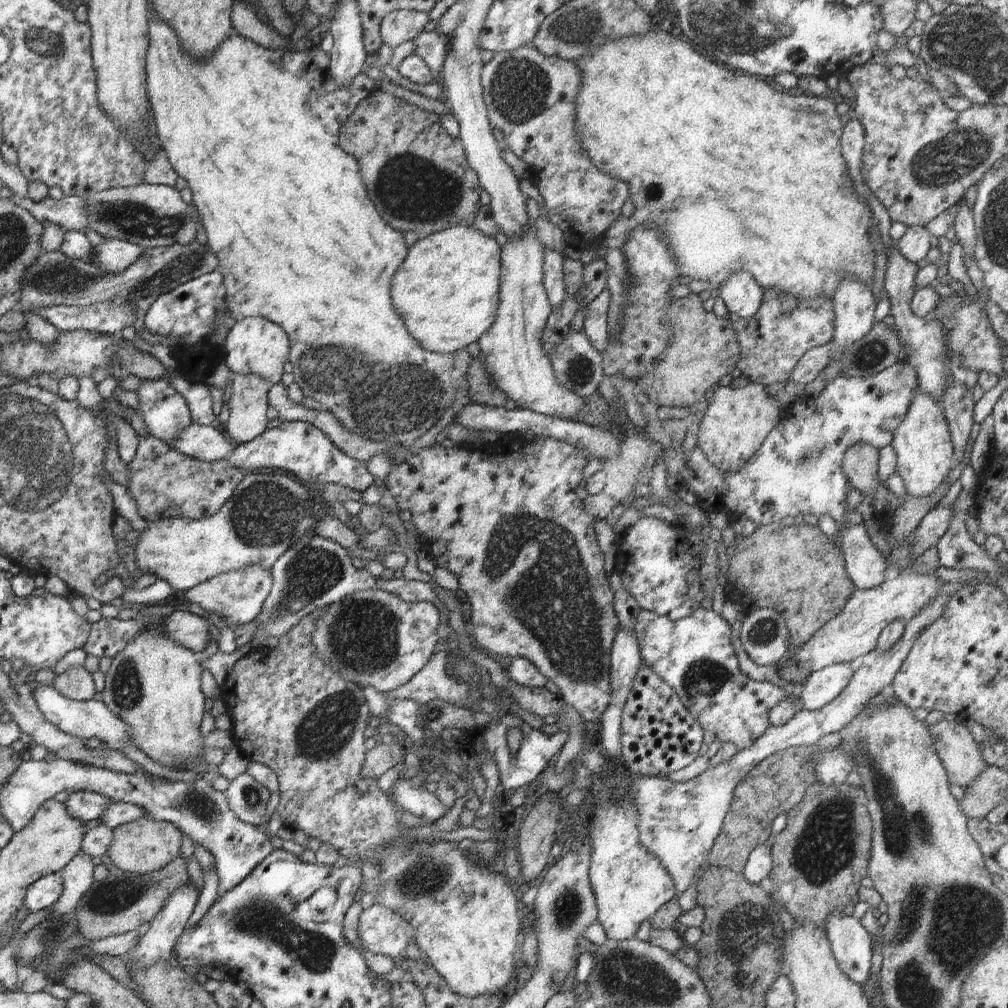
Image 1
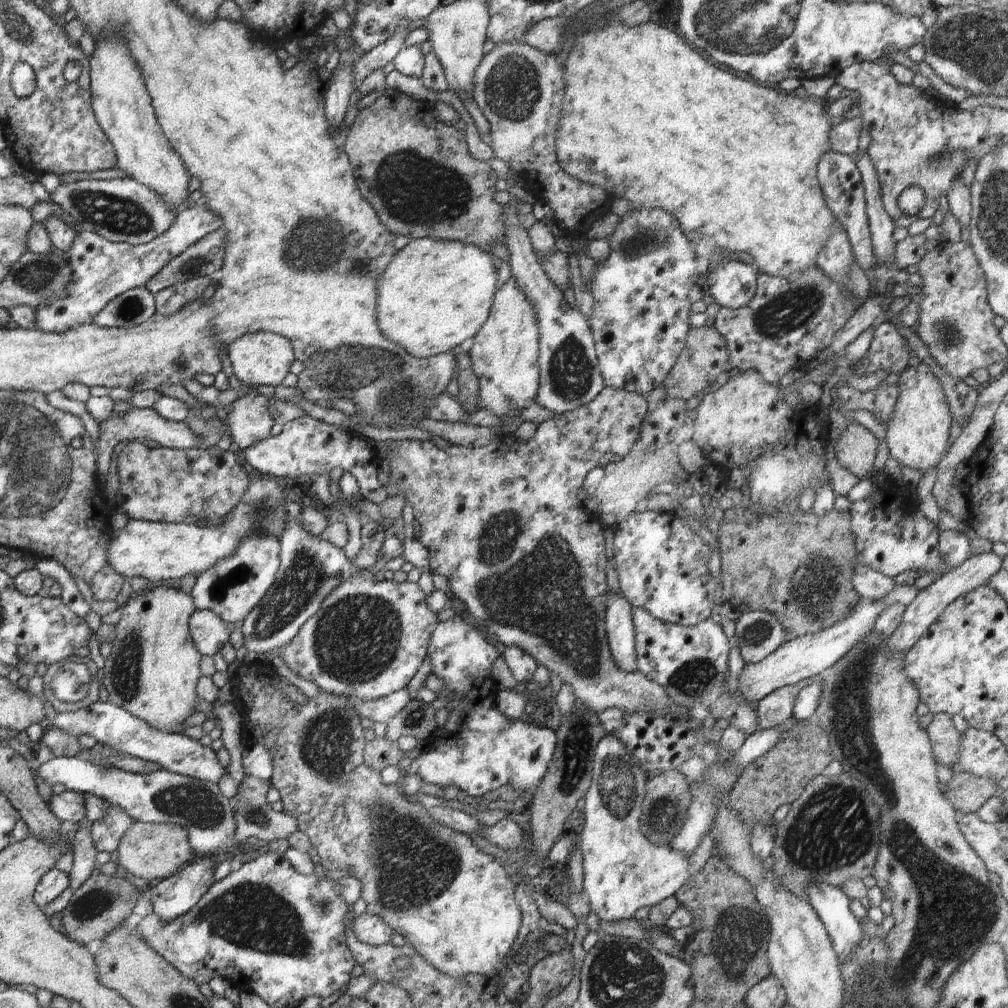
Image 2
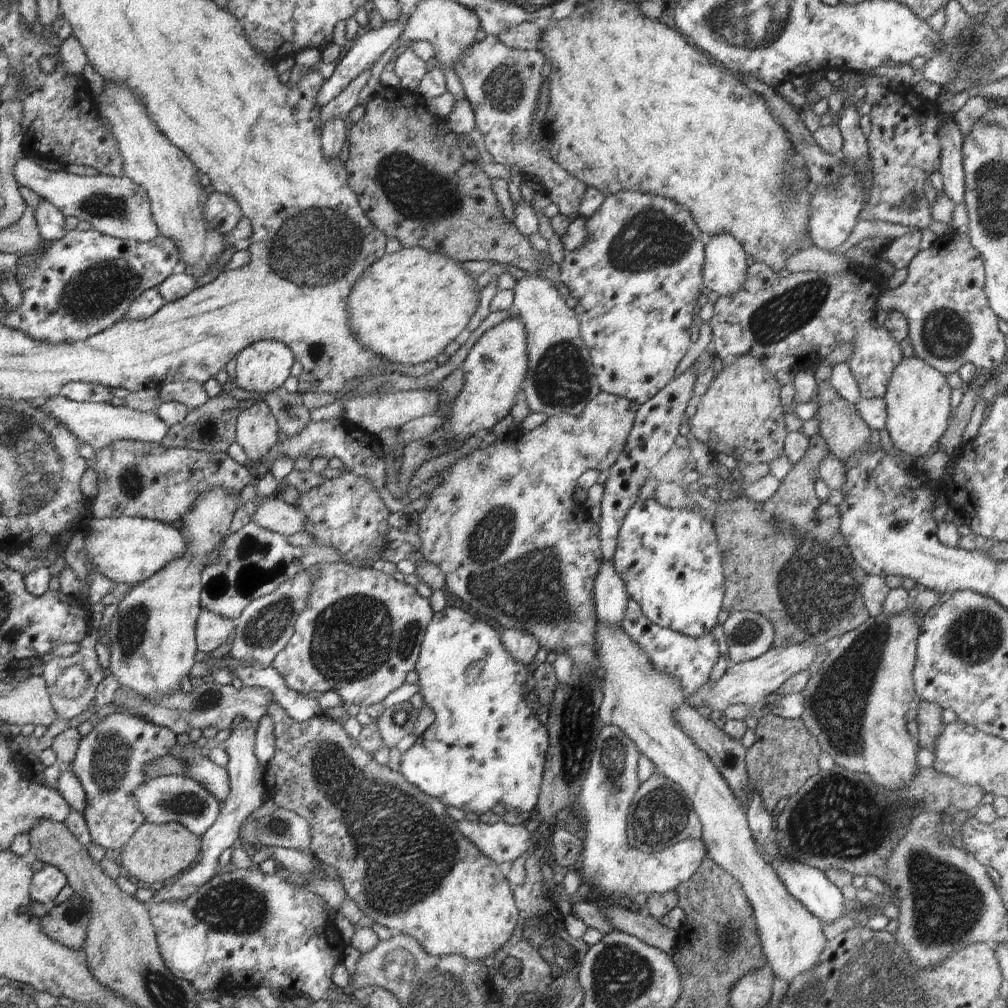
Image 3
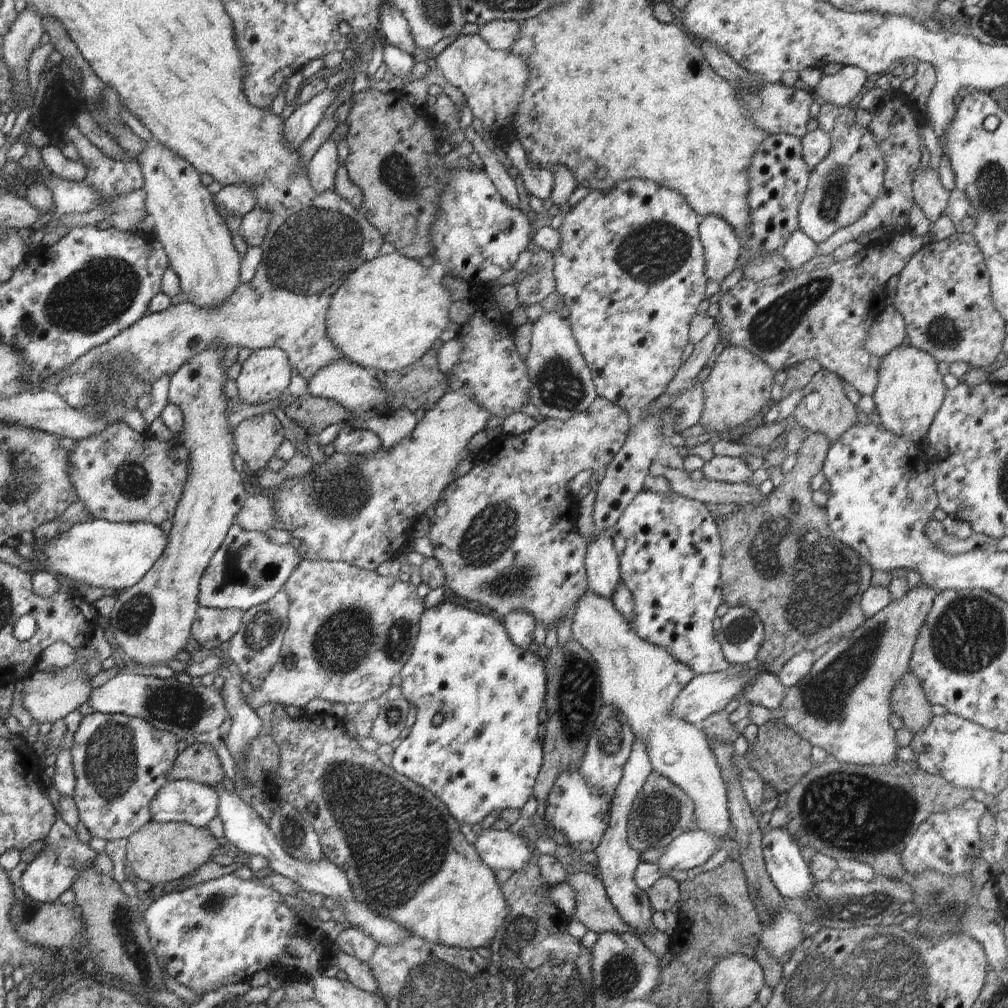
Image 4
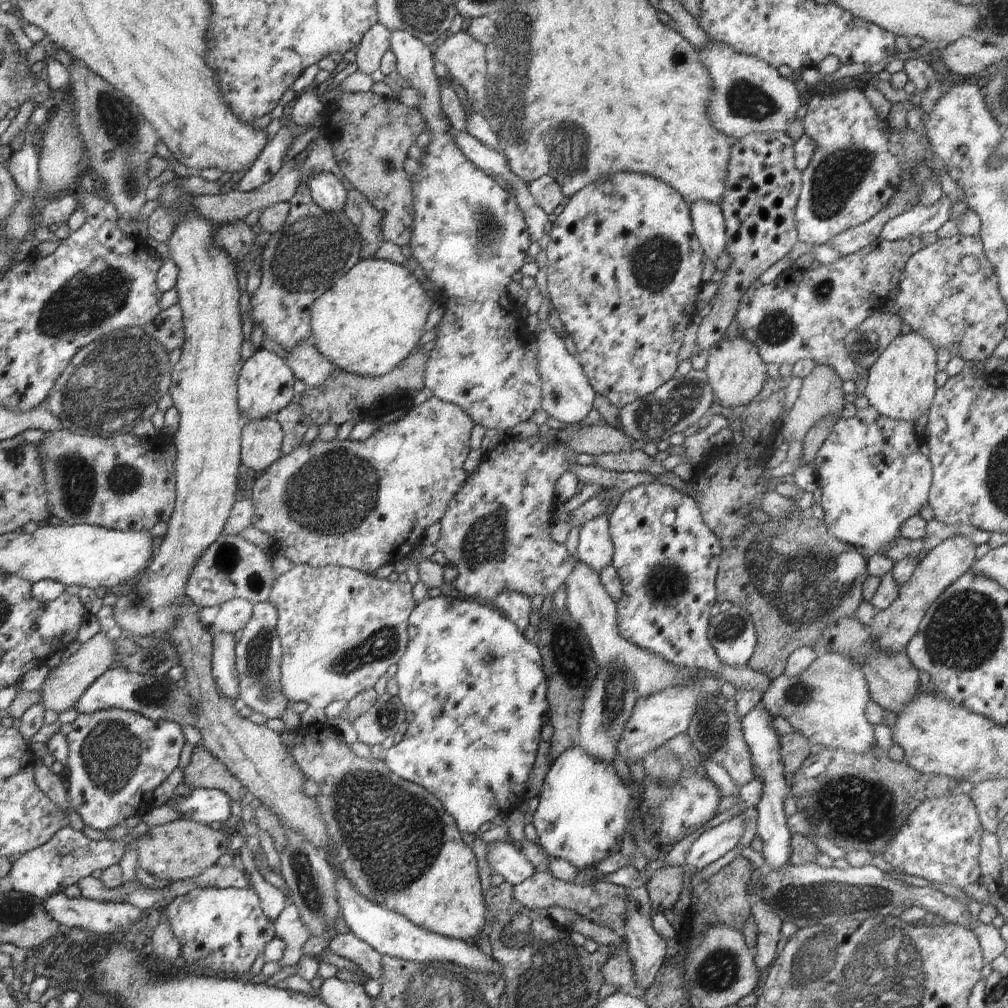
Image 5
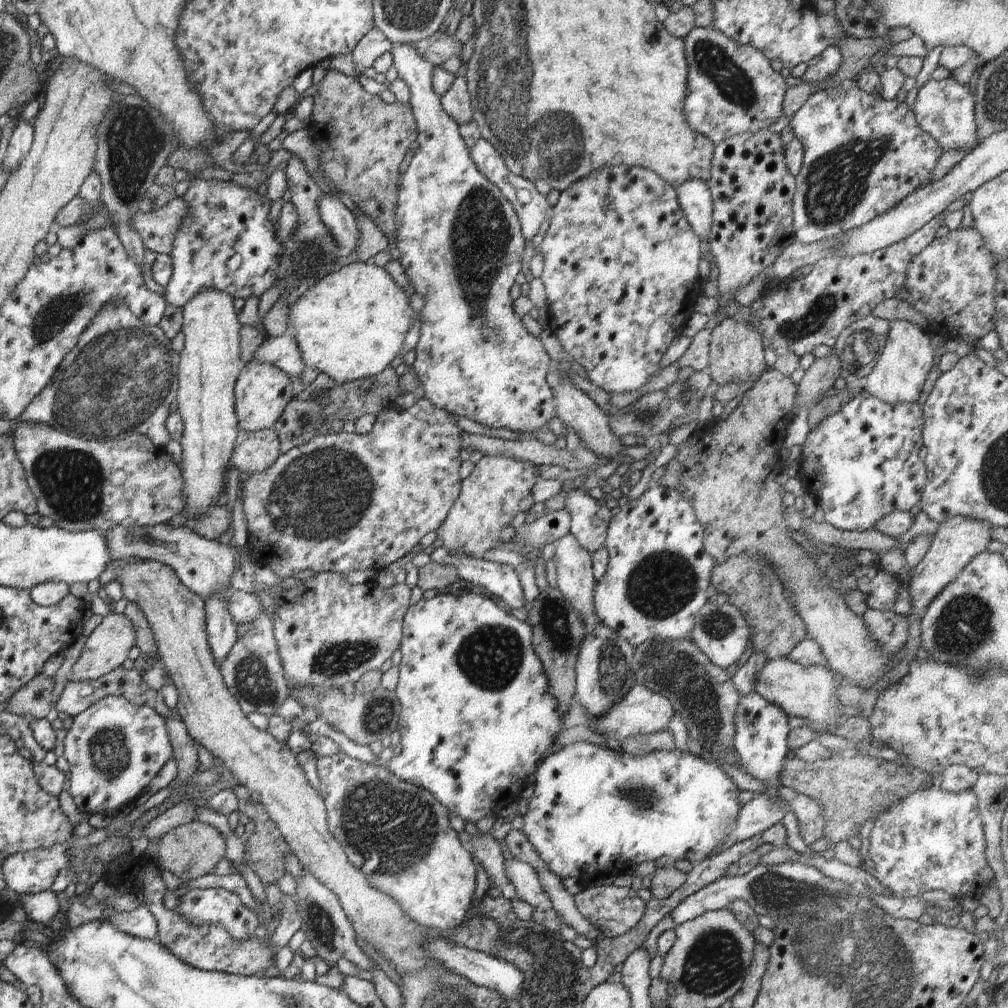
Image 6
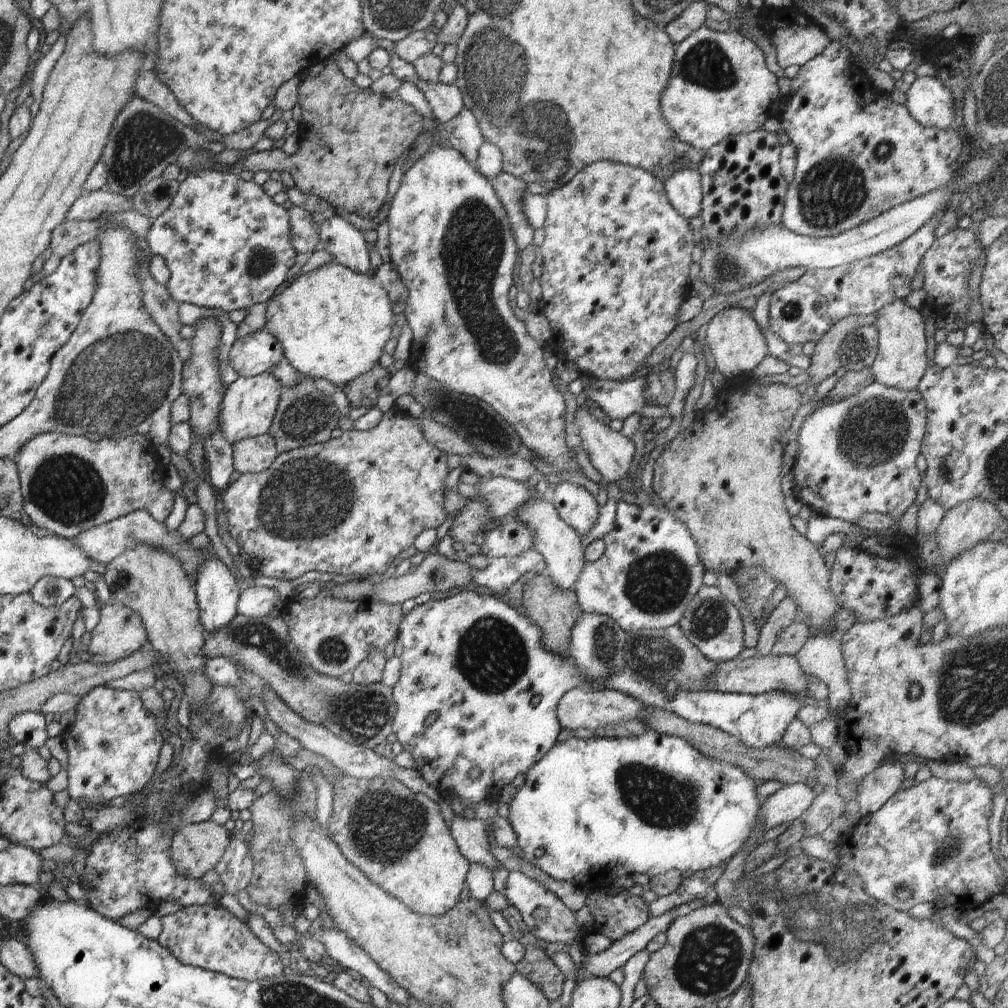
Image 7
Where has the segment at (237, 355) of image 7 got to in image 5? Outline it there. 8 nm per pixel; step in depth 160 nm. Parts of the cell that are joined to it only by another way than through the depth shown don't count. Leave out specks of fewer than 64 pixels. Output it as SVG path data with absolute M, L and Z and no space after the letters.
M300 341L290 349L285 357L285 363L298 380L308 387L317 387L336 371L342 371L326 360L312 344Z

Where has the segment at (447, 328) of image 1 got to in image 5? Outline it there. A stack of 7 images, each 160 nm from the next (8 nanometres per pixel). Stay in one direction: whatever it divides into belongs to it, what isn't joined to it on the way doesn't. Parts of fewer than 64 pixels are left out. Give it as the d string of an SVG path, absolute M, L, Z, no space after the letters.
M376 256L370 259L360 259L344 276L341 276L324 294L321 294L311 306L311 321L310 330L312 338L312 346L322 355L326 360L329 360L338 369L341 369L345 373L354 373L355 375L362 375L363 377L383 377L391 370L394 370L399 362L402 362L408 355L412 354L414 348L416 348L421 336L425 334L425 324L428 313L432 303L426 291L422 288L422 285L416 277L409 274L408 269L402 265L383 261Z

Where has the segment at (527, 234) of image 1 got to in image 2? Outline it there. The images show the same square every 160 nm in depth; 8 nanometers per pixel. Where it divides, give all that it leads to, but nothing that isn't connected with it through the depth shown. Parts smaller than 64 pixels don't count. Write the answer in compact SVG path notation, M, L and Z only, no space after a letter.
M514 277L496 291L490 314L473 336L473 346L468 354L478 379L477 404L480 409L490 410L502 419L514 408L526 408L529 400L535 402L540 378L539 328L535 309L517 287Z

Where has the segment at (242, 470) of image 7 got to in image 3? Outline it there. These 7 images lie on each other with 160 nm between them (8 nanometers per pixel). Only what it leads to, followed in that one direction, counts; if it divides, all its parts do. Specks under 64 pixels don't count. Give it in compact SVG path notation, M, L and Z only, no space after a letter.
M261 400L246 403L237 416L237 442L252 462L262 461L277 443L279 426Z

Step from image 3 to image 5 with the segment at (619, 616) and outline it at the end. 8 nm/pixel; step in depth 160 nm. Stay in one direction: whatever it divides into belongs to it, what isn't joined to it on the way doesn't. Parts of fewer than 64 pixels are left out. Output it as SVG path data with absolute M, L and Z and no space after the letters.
M606 514L595 516L581 526L576 558L593 568L598 574L612 562L613 544Z

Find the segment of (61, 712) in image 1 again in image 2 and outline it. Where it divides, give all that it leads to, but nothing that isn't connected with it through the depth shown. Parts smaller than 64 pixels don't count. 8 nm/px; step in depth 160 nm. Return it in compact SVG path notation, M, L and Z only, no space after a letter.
M96 701L89 707L75 712L58 713L50 724L62 729L76 738L82 734L94 736L98 743L111 746L124 755L133 756L145 761L152 761L167 771L186 775L195 779L208 781L218 785L227 774L220 764L217 754L210 747L205 747L180 733L167 733L152 728L146 721L136 718L124 708L110 702Z

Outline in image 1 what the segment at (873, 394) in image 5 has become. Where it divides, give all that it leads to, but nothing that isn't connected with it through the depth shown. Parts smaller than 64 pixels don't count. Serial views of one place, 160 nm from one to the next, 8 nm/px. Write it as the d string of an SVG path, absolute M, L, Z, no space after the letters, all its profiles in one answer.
M920 387L914 390L910 408L904 414L898 430L894 432L890 445L897 457L896 472L902 478L908 496L932 496L938 490L938 486L947 480L950 471L956 467L952 436L943 409L934 402L932 396L922 392Z

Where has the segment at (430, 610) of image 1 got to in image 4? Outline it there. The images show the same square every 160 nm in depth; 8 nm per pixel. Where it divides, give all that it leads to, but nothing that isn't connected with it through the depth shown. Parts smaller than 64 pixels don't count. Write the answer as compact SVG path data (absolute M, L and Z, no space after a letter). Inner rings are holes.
M304 559L289 576L283 591L290 598L283 649L262 686L253 687L252 696L244 698L246 704L254 710L270 702L302 709L310 700L318 698L330 703L362 705L388 692L392 686L391 679L402 672L414 652L420 616L426 610L416 586L410 581L401 582L398 576L380 576L376 571L344 562ZM121 672L106 684L92 690L87 703L94 712L142 718L154 728L174 734L179 740L186 740L188 735L197 736L202 733L215 736L223 732L229 721L220 690L198 682L181 684L176 677L162 680L153 676Z

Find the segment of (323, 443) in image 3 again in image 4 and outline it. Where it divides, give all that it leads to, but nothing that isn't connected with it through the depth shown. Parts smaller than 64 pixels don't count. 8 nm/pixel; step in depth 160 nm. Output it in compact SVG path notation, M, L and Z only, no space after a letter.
M353 426L339 430L334 439L334 446L336 452L340 452L340 454L358 454L358 456L368 456L383 448L380 438L372 431Z

